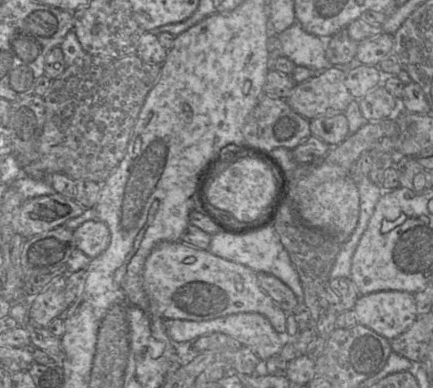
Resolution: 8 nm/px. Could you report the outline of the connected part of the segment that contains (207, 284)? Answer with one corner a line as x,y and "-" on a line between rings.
180,240
159,243
145,261
143,289
152,311
161,318
202,321
241,312
257,312
264,315
273,328
285,337
287,313
261,289
257,273
243,264
216,256
208,249
197,248

